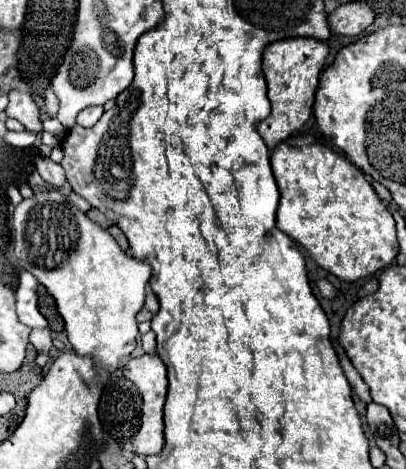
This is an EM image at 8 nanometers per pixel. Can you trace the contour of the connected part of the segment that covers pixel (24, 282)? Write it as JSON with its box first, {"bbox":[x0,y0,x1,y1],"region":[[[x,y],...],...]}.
{"bbox":[16,271,48,327],"region":[[[22,271],[20,273],[20,285],[16,289],[16,311],[22,323],[26,323],[28,327],[46,327],[48,321],[44,319],[44,315],[38,309],[38,293],[36,293],[38,281]]]}

